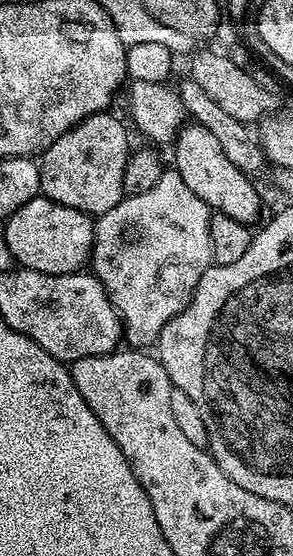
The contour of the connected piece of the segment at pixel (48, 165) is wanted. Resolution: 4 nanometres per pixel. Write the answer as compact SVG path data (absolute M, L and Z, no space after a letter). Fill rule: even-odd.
M94 113L63 133L40 156L41 195L90 217L106 215L125 198L124 169L131 154L129 135L113 113Z

